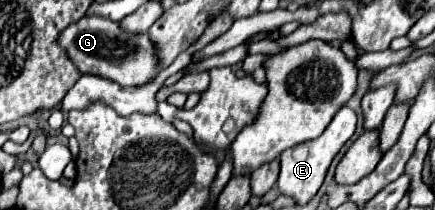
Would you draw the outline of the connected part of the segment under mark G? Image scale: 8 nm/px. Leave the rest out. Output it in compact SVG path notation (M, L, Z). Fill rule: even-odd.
M84 16L78 22L66 26L66 30L62 30L62 36L58 36L58 46L66 50L66 54L80 72L110 78L120 86L140 86L152 80L158 72L154 48L148 40L148 34L128 34L120 30L118 22L112 22L102 16Z

